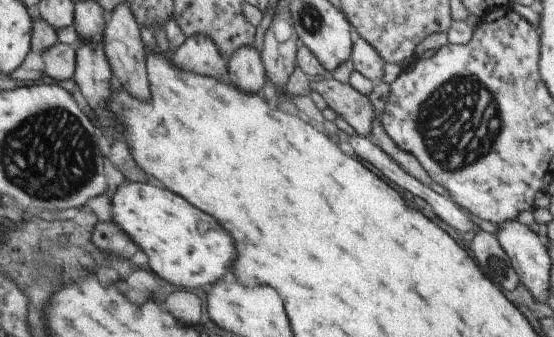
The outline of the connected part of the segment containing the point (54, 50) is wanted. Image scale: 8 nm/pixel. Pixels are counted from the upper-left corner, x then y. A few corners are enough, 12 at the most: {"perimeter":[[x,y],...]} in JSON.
{"perimeter":[[58,42],[41,53],[43,73],[65,81],[74,73],[74,44]]}

